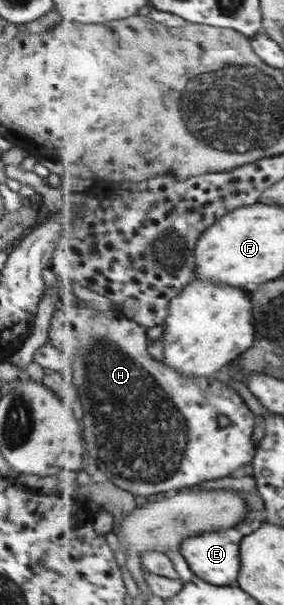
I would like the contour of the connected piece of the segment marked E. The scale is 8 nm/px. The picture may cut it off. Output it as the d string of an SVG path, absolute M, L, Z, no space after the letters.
M249 513L241 523L230 529L221 529L221 531L205 531L198 536L186 538L180 543L180 553L189 563L190 569L197 578L212 582L214 585L230 586L235 585L239 580L242 559L241 543L247 536L261 528L264 522L256 519L252 513Z

